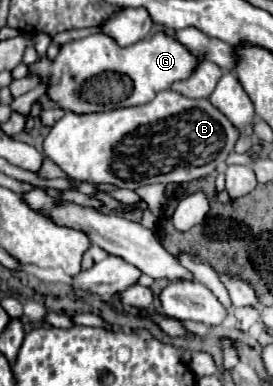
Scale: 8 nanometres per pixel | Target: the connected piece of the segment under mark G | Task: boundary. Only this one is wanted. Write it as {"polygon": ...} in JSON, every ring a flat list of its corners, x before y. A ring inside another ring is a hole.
{"polygon":[[155,32,151,38,125,48,117,46,117,42,107,34,93,34,71,44,63,44,55,62,49,62,43,56,29,66,29,72,51,80,49,96,63,110,89,114,151,102,157,92,171,88,171,84,181,78,189,78,189,74,197,70,197,62,203,62,203,58,189,54,177,38,165,32]]}

